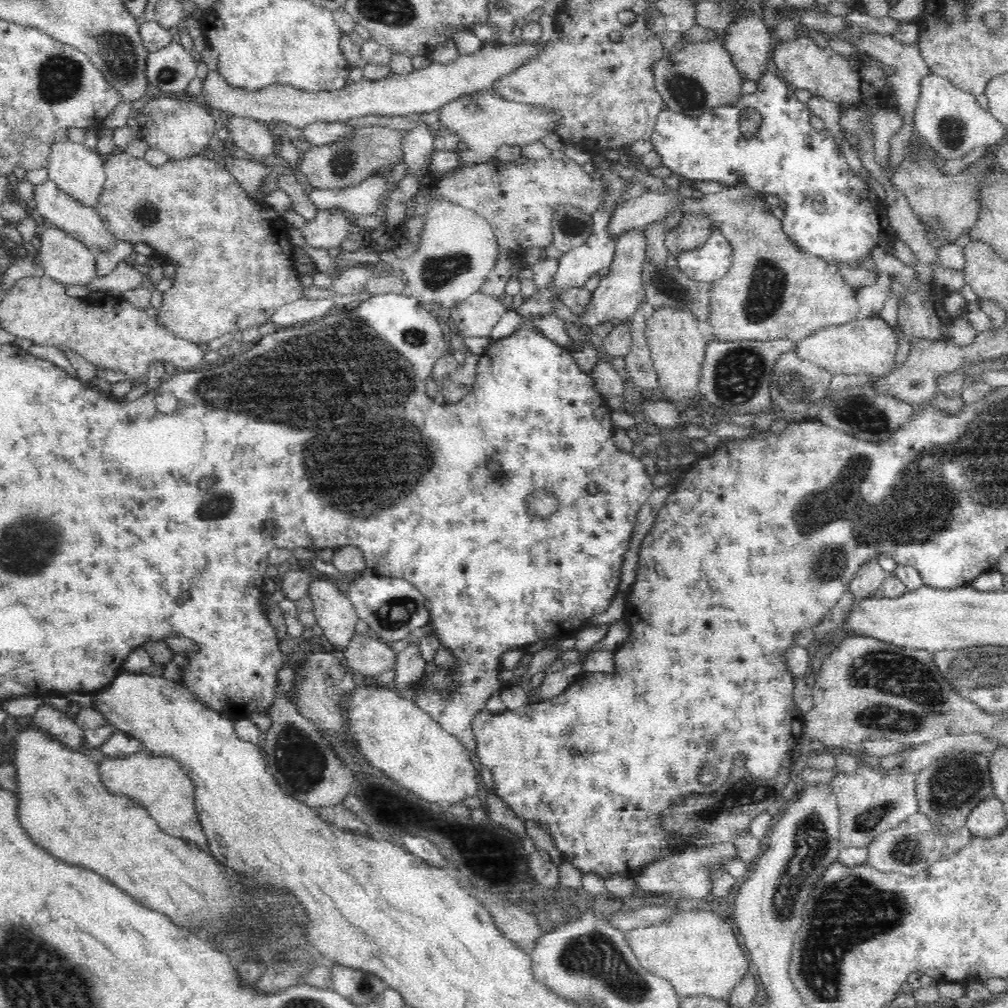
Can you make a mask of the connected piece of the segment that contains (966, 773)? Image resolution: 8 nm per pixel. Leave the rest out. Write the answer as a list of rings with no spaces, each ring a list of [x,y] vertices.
[[[955,752],[939,758],[934,764],[925,768],[918,774],[915,784],[916,799],[918,799],[919,812],[926,815],[930,825],[936,833],[949,835],[963,829],[969,814],[983,800],[993,795],[993,784],[989,772],[990,755],[987,753]]]

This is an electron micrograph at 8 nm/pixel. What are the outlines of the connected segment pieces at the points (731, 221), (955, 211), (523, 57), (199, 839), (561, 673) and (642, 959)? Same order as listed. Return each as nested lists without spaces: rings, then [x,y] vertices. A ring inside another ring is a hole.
[[[738,182],[738,184],[734,184],[734,186],[724,187],[724,190],[718,193],[705,195],[690,193],[690,197],[688,197],[683,204],[682,211],[707,214],[715,224],[717,224],[717,228],[724,233],[724,236],[730,241],[731,247],[733,248],[733,261],[730,270],[726,273],[725,277],[713,282],[711,302],[713,309],[709,316],[709,321],[713,328],[713,335],[722,340],[776,340],[778,338],[786,338],[798,342],[806,337],[812,336],[815,332],[823,328],[840,326],[858,318],[859,304],[857,302],[857,294],[855,290],[852,290],[850,285],[846,284],[846,280],[844,280],[844,276],[842,276],[838,267],[828,265],[824,259],[818,256],[800,251],[800,249],[786,237],[786,233],[782,230],[782,220],[772,215],[772,206],[766,203],[765,195],[764,192],[750,188],[745,182]]]
[[[917,132],[910,136],[908,142],[909,153],[903,157],[900,165],[891,166],[888,160],[887,164],[882,166],[883,174],[896,189],[906,195],[917,217],[925,218],[930,222],[932,216],[939,216],[939,220],[945,226],[945,233],[933,244],[934,247],[954,243],[956,238],[960,238],[963,234],[970,234],[981,215],[981,190],[988,170],[986,162],[981,159],[964,168],[957,175],[942,175],[933,153],[926,150],[930,149],[930,146]]]
[[[520,41],[518,46],[483,46],[474,56],[460,56],[452,64],[442,65],[431,63],[420,70],[415,69],[410,74],[393,74],[387,78],[369,82],[349,83],[345,88],[334,91],[307,92],[292,86],[266,88],[260,92],[245,92],[227,84],[224,78],[216,72],[209,72],[204,82],[205,106],[212,110],[220,110],[226,114],[259,120],[266,126],[270,122],[285,122],[294,128],[306,128],[312,123],[346,123],[353,118],[370,116],[412,115],[414,113],[436,111],[442,105],[458,99],[464,94],[485,91],[518,67],[527,64],[539,55],[539,44],[531,46]]]
[[[140,752],[128,757],[100,758],[98,764],[102,782],[110,793],[134,799],[140,807],[148,811],[150,817],[166,834],[190,841],[202,850],[208,850],[207,834],[194,806],[194,785],[174,759]]]
[[[580,662],[566,665],[563,669],[552,673],[545,673],[544,680],[538,688],[529,691],[528,705],[541,703],[559,697],[572,682],[577,674],[582,672]]]
[[[706,908],[698,912],[680,911],[670,922],[634,928],[625,933],[642,968],[668,980],[681,999],[708,996],[725,1002],[749,972],[749,956],[742,951],[736,936],[728,921],[718,917],[716,910]]]

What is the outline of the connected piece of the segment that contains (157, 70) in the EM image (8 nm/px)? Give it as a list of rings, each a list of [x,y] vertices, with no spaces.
[[[173,42],[166,48],[148,56],[147,74],[150,89],[163,96],[185,96],[189,84],[197,79],[197,65],[191,52],[180,43]]]

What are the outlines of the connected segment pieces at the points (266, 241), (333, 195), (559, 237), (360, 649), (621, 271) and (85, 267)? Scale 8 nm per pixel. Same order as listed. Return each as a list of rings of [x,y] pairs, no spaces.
[[[124,151],[112,154],[108,159],[104,160],[104,174],[106,175],[104,192],[102,193],[97,211],[102,217],[104,224],[110,228],[113,236],[117,240],[131,242],[133,244],[144,243],[152,246],[154,254],[161,256],[165,262],[177,262],[176,278],[172,280],[172,285],[167,291],[164,291],[164,300],[162,306],[157,310],[154,316],[156,323],[162,329],[172,331],[178,338],[186,339],[194,344],[204,342],[208,344],[215,338],[229,338],[234,341],[239,332],[250,328],[250,326],[258,327],[264,322],[271,322],[272,315],[284,304],[290,304],[300,298],[303,298],[301,285],[298,283],[298,271],[292,269],[292,264],[297,257],[297,249],[290,244],[288,240],[288,228],[284,219],[264,202],[263,206],[256,203],[254,199],[250,199],[244,189],[238,185],[238,181],[226,171],[216,164],[215,159],[206,157],[203,153],[194,157],[186,158],[186,160],[169,159],[166,164],[154,167],[145,159],[136,159],[129,156]]]
[[[372,174],[355,187],[340,190],[312,188],[307,195],[319,210],[348,210],[354,215],[374,214],[384,188],[386,179]]]
[[[560,205],[553,214],[553,245],[566,254],[582,246],[592,232],[592,215],[572,205]]]
[[[356,632],[349,647],[340,655],[353,672],[362,680],[374,679],[397,664],[397,653],[392,647],[371,634]]]
[[[630,228],[620,233],[615,240],[615,255],[611,269],[606,277],[601,278],[600,284],[592,294],[592,302],[581,321],[589,328],[595,329],[602,322],[610,322],[618,318],[623,322],[629,321],[642,303],[646,303],[646,288],[643,287],[642,271],[646,262],[646,233],[645,228]]]
[[[44,224],[44,230],[37,236],[41,239],[38,254],[47,277],[53,278],[63,285],[72,286],[88,284],[96,277],[96,255],[83,242],[76,240],[61,228],[46,224]]]

